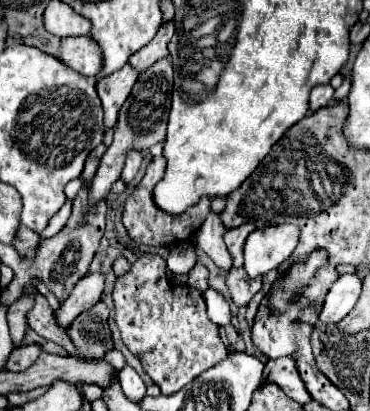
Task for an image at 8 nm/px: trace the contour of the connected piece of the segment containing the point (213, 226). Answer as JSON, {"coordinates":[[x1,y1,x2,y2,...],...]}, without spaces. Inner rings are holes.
{"coordinates":[[210,214,206,218,206,222,202,224,202,228,198,230,196,246,202,248,220,270,230,270,232,260,230,260,230,254,228,254,226,244,224,244,224,232,226,232,226,228,222,226,220,216]]}

